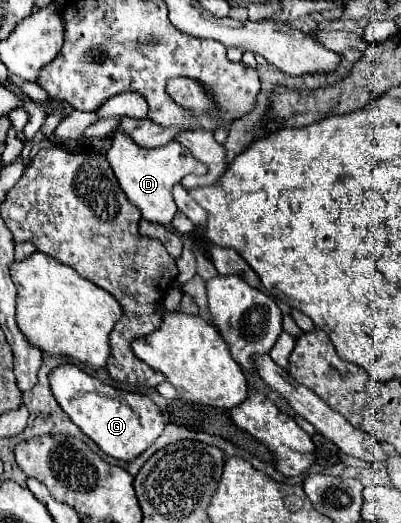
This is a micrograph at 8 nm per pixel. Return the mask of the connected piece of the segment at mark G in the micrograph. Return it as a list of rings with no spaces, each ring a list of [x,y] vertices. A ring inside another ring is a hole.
[[[64,363],[50,373],[50,387],[68,417],[110,457],[118,461],[132,461],[144,453],[164,431],[164,417],[156,405],[140,395],[130,391],[114,389],[90,375],[86,375],[76,365]]]

